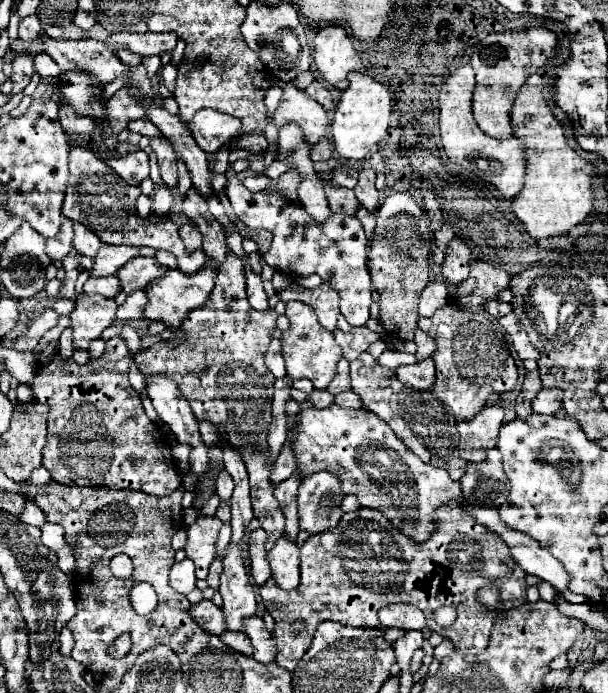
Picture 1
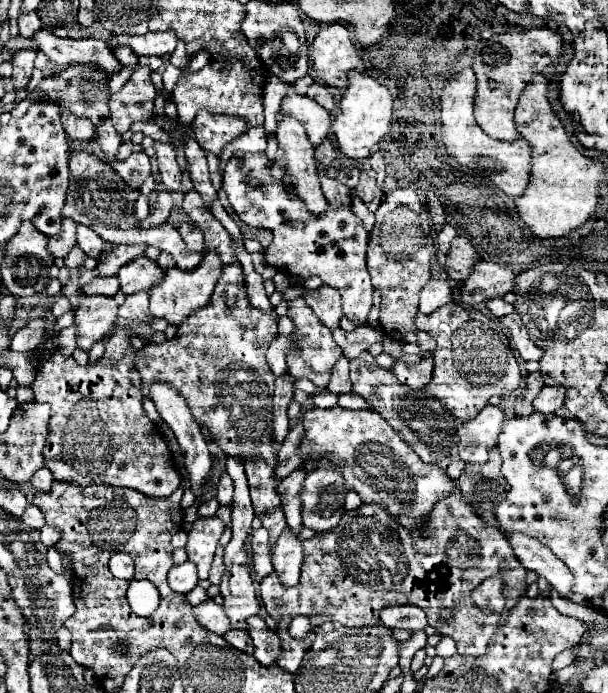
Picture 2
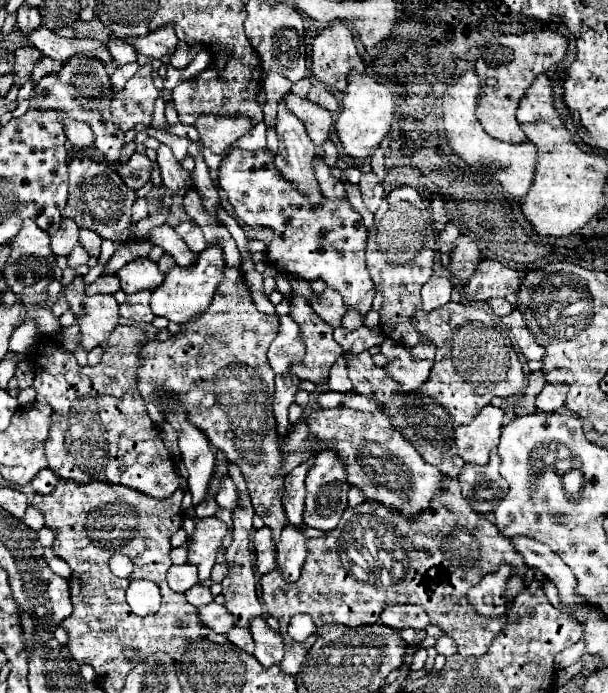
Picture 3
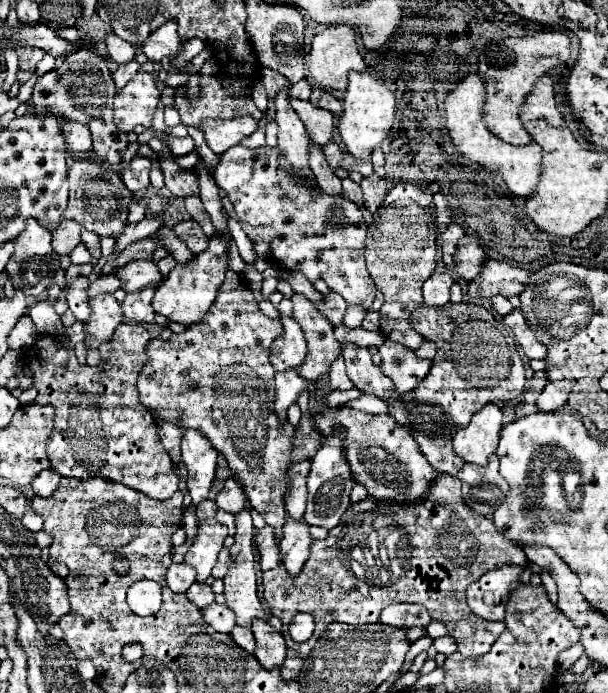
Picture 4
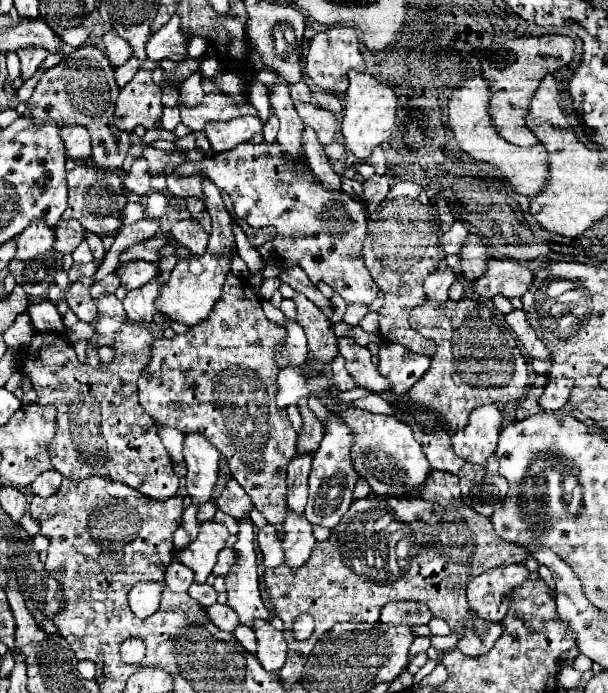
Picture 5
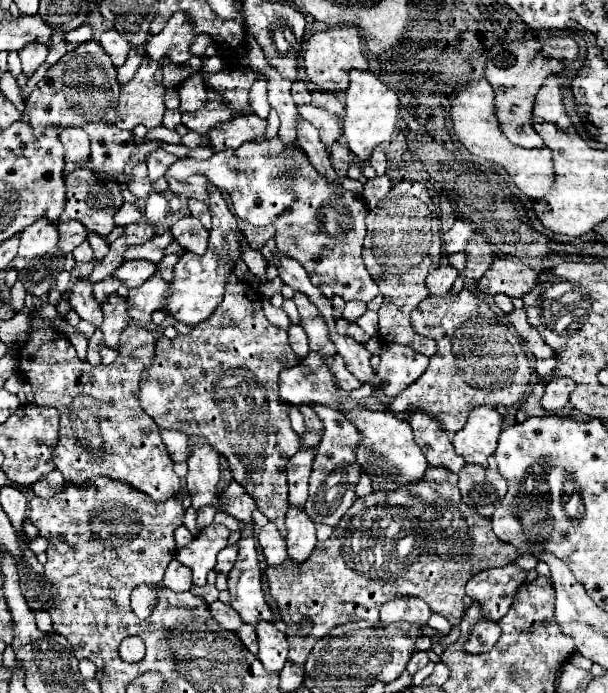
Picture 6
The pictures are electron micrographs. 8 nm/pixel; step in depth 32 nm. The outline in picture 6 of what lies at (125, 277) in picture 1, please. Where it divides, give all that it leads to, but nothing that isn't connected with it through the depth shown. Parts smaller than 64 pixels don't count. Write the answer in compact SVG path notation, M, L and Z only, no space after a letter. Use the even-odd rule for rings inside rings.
M128 260L122 262L118 270L114 270L114 276L130 290L142 286L150 276L154 276L158 270L156 264L150 264L148 260Z

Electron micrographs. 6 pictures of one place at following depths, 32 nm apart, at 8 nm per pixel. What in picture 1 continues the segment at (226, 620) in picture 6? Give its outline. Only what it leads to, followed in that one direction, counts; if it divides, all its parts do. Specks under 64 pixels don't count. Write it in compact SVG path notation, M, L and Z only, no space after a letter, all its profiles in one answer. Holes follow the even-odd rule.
M200 600L198 604L192 604L190 616L206 634L220 636L222 630L226 630L224 620L222 620L222 610L214 606L210 600Z

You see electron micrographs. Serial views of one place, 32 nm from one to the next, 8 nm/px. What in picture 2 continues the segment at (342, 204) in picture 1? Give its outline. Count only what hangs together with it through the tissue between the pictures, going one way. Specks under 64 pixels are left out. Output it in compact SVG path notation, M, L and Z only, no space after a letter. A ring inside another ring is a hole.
M324 168L318 170L318 176L320 176L320 182L322 182L322 192L324 192L324 196L326 196L326 200L330 204L334 204L334 206L336 204L346 204L348 208L352 208L352 192L350 192L350 188L342 186L338 180L326 176Z

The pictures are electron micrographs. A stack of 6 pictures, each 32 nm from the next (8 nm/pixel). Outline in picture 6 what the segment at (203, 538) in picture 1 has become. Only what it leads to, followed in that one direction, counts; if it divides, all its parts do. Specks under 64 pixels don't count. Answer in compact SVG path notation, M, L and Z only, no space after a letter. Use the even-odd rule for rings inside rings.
M212 522L200 530L192 544L176 552L176 560L192 570L196 586L206 584L206 576L216 564L216 554L228 546L228 536L230 532L224 524Z

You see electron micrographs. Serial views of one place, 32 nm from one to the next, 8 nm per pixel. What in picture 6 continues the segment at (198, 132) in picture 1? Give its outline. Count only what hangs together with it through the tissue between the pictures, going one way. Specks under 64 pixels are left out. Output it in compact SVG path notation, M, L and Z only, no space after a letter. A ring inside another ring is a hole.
M248 114L212 126L206 136L210 138L210 146L216 152L220 152L228 148L238 148L244 142L262 140L264 130L266 130L266 120L258 118L256 114Z

